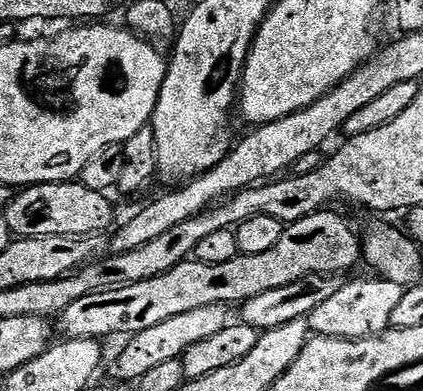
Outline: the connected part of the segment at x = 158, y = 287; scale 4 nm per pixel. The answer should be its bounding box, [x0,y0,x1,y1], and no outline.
[56,209,362,341]

